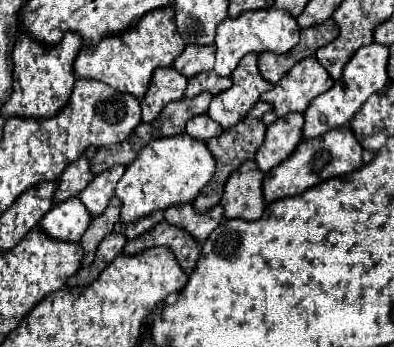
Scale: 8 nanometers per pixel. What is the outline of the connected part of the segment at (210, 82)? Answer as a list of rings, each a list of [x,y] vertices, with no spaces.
[[[206,72],[206,74],[198,74],[194,78],[188,80],[188,88],[186,88],[186,96],[194,98],[202,92],[210,92],[212,96],[228,90],[232,86],[230,78],[218,78],[214,72]]]

